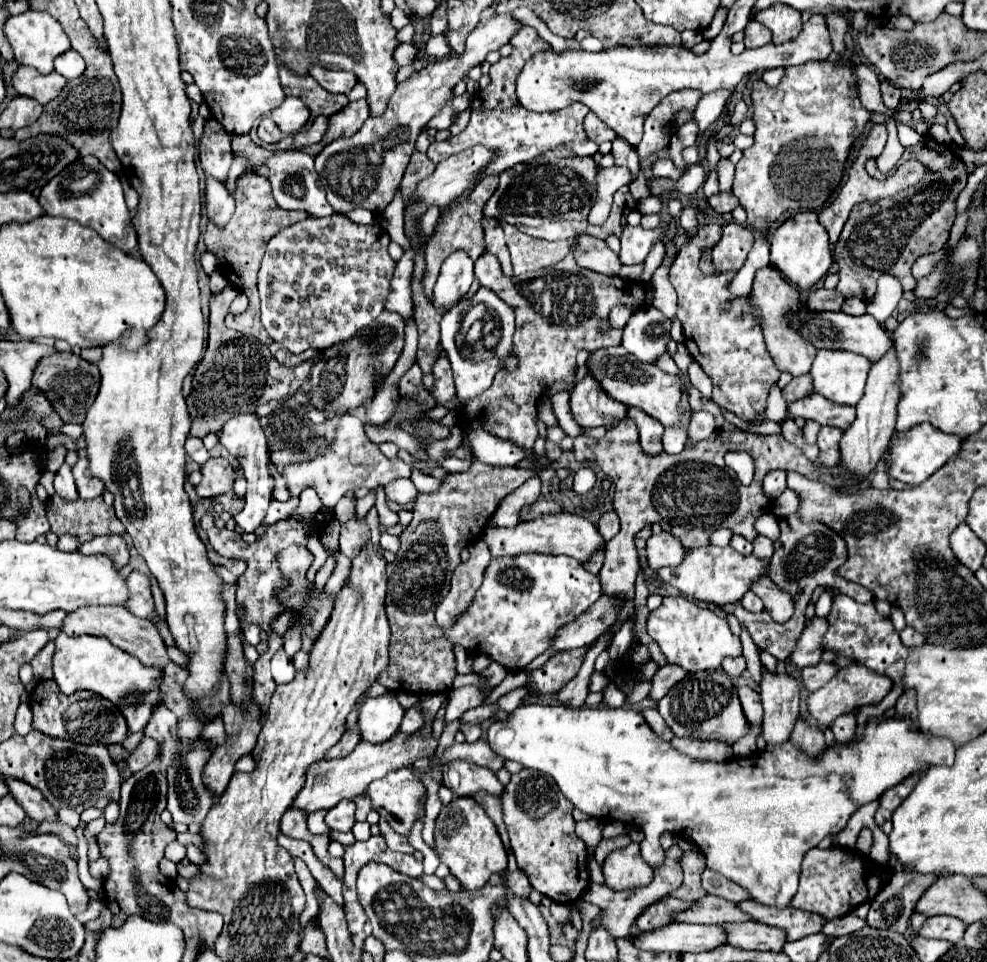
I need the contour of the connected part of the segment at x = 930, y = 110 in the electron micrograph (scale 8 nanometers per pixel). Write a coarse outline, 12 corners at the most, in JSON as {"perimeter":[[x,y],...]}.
{"perimeter":[[920,102],[924,122],[932,126],[938,114],[930,102]]}

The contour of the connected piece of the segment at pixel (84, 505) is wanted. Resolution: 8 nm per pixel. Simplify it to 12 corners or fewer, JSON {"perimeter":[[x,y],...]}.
{"perimeter":[[98,496],[46,500],[52,532],[124,534],[114,508]]}

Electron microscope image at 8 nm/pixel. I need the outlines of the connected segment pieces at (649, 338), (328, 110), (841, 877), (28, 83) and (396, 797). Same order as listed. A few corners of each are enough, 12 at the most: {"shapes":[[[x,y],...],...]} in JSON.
{"shapes":[[[638,308],[624,326],[622,348],[654,364],[666,352],[670,320]],[[280,64],[286,96],[306,100],[312,120],[334,116],[350,102],[324,90],[312,76]],[[810,850],[794,908],[840,918],[884,872],[858,850]],[[20,66],[12,78],[18,94],[48,104],[68,80]],[[410,768],[374,780],[372,808],[402,836],[420,816],[424,782]]]}

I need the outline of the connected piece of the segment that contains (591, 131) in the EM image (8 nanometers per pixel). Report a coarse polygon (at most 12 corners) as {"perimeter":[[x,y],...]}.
{"perimeter":[[594,112],[584,120],[588,138],[612,142],[616,132],[608,128]]}

